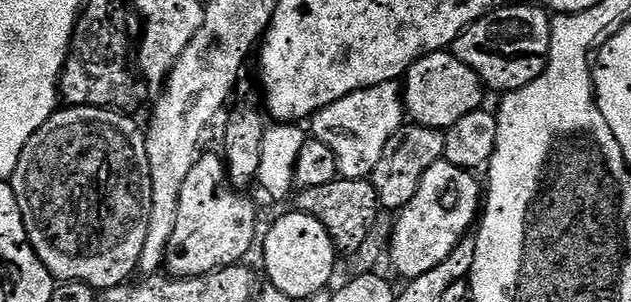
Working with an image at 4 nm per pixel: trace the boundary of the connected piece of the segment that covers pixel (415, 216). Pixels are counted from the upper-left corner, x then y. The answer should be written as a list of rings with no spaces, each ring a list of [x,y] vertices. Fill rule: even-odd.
[[[443,160],[436,162],[426,172],[426,176],[422,176],[422,184],[414,200],[410,200],[410,204],[399,211],[392,227],[390,261],[392,260],[393,268],[404,277],[404,280],[420,278],[426,272],[430,272],[430,268],[442,264],[442,260],[451,256],[456,245],[473,229],[482,210],[482,186],[481,183],[480,186],[476,183],[476,178],[475,173]]]

